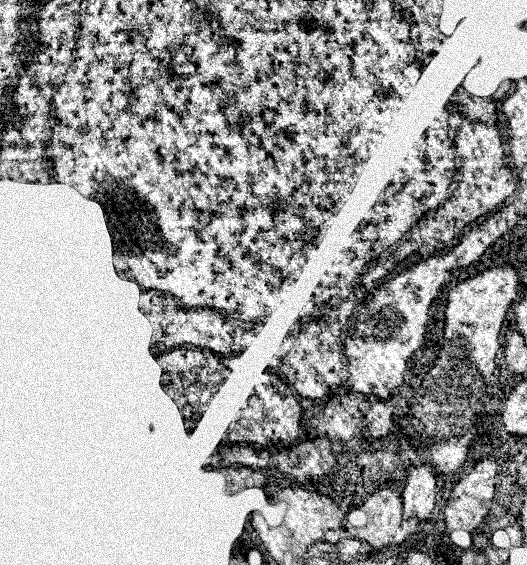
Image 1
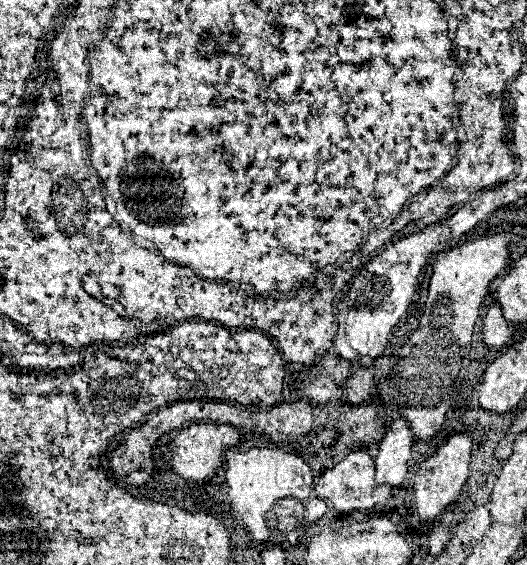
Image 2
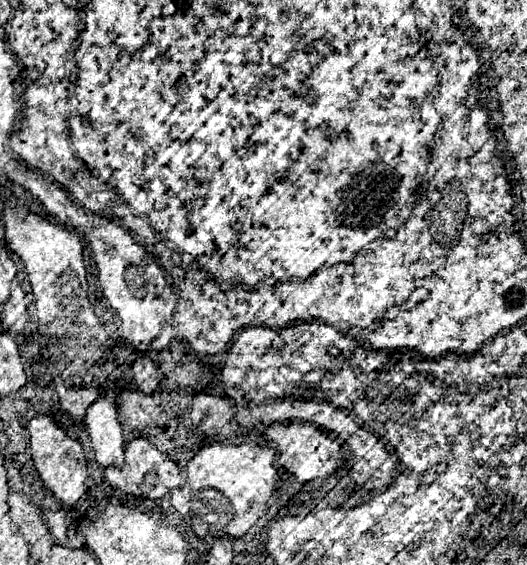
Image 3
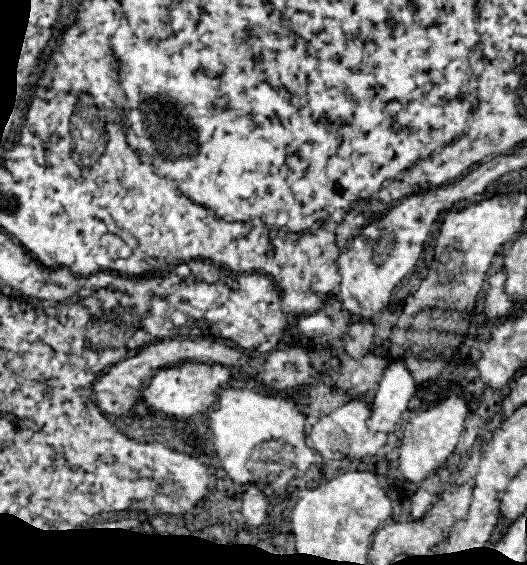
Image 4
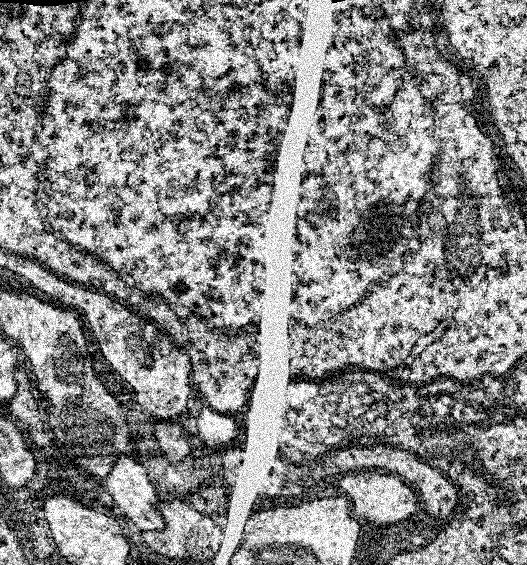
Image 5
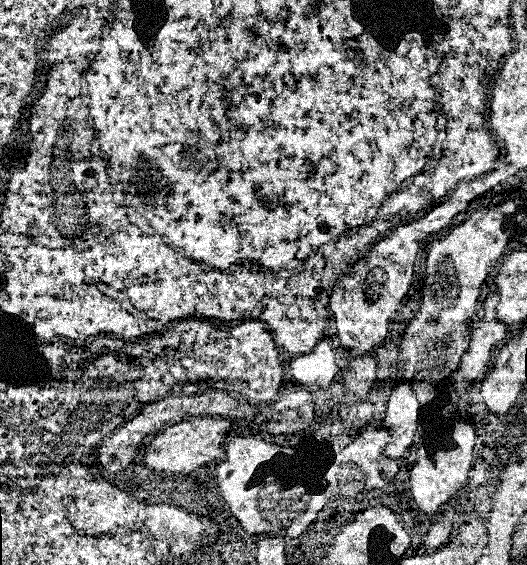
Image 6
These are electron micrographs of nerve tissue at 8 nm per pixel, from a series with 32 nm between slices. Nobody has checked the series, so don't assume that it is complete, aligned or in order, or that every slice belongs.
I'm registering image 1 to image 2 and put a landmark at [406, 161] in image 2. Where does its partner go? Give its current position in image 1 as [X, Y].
[401, 188]

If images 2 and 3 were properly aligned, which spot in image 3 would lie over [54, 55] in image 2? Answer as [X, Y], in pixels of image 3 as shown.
[475, 67]

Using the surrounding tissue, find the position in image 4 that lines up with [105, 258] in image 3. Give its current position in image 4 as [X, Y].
[418, 230]

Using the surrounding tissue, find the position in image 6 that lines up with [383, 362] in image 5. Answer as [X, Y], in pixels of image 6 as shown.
[161, 313]

